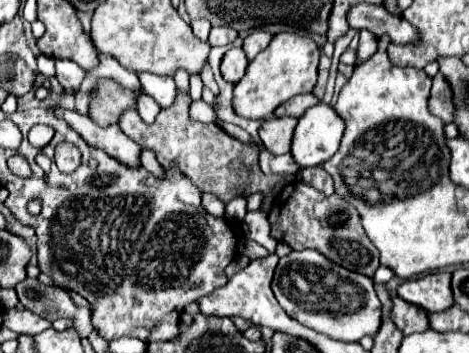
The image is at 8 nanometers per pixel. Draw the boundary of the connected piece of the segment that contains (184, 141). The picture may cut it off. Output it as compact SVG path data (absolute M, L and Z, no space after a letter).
M177 95L175 103L169 109L163 109L153 125L143 123L135 109L129 109L121 115L119 127L121 131L137 141L137 145L145 149L153 149L157 159L165 167L177 167L185 173L201 191L217 195L223 203L229 203L237 195L251 195L251 193L265 193L265 201L271 201L271 189L277 183L295 181L295 175L263 175L259 171L259 149L253 145L245 145L233 137L229 137L223 129L211 123L197 123L189 119L189 95Z

